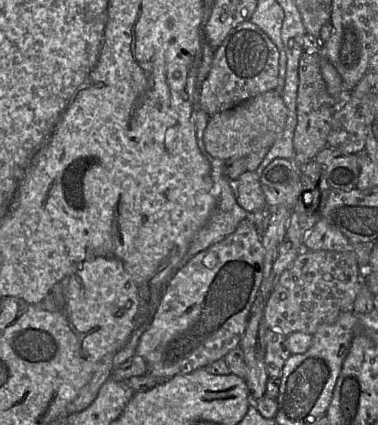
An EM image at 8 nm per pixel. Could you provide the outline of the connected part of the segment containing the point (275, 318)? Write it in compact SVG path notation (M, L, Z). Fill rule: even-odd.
M353 250L301 251L281 274L266 303L265 325L284 336L295 332L313 335L319 326L333 323L341 313L350 311L358 292L359 265Z

